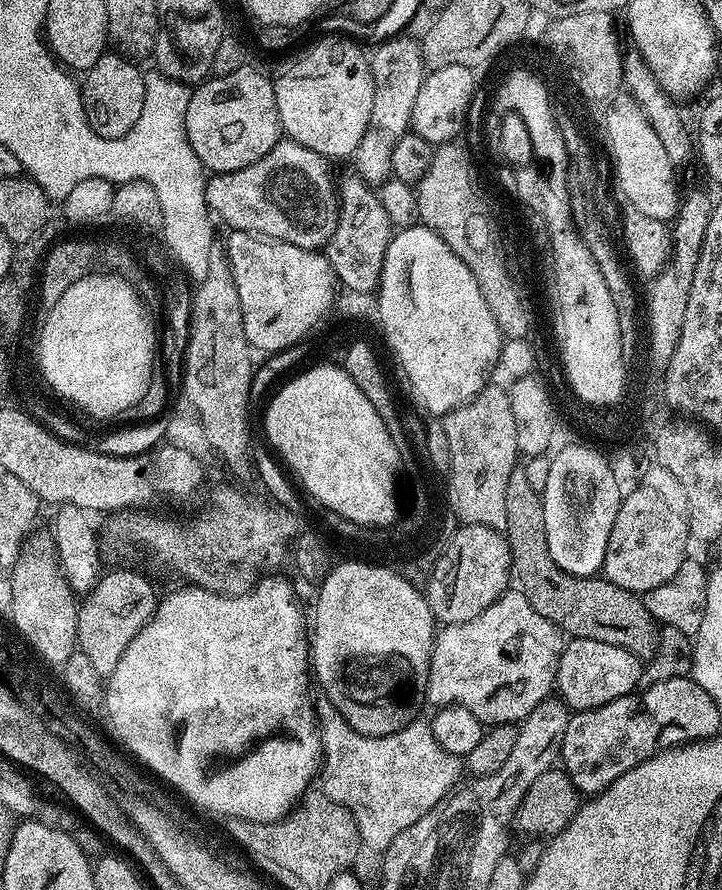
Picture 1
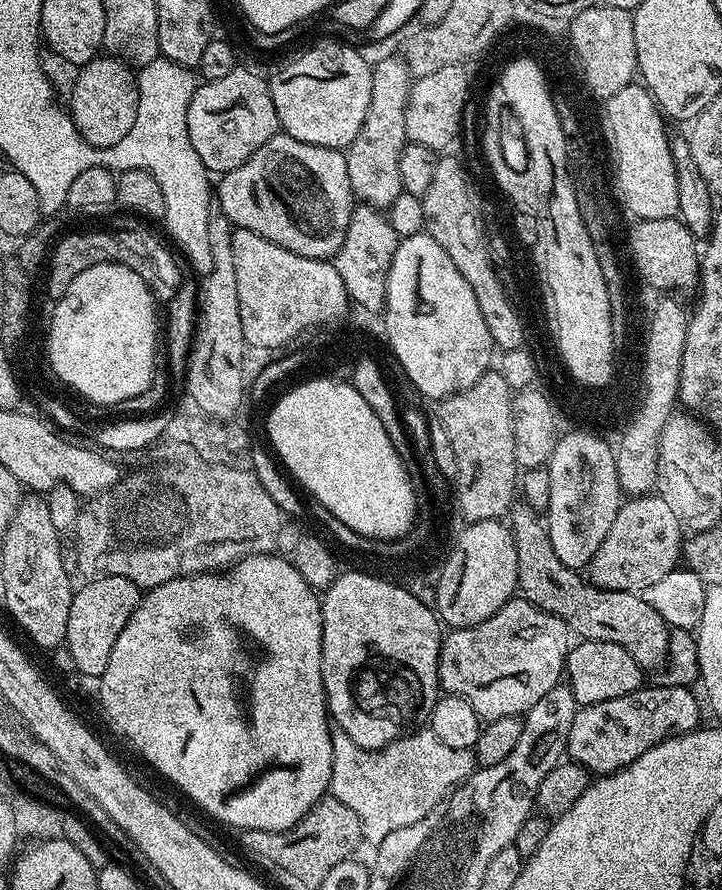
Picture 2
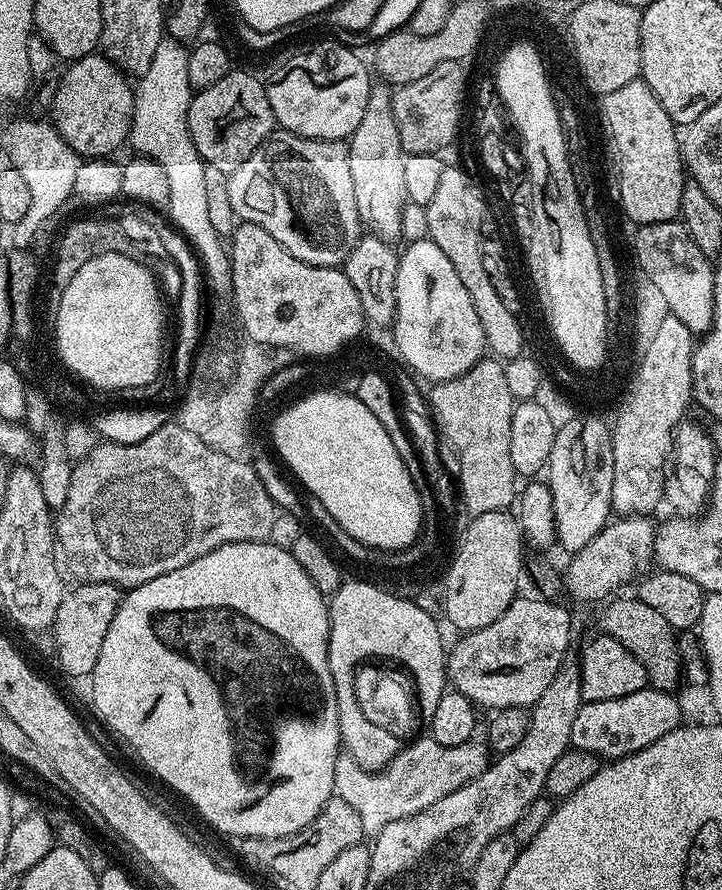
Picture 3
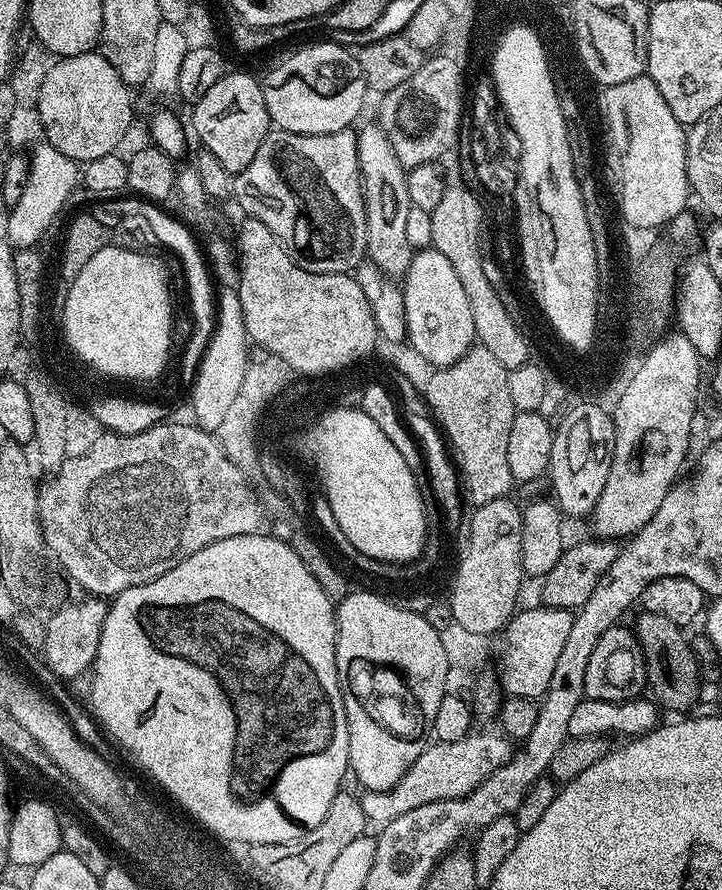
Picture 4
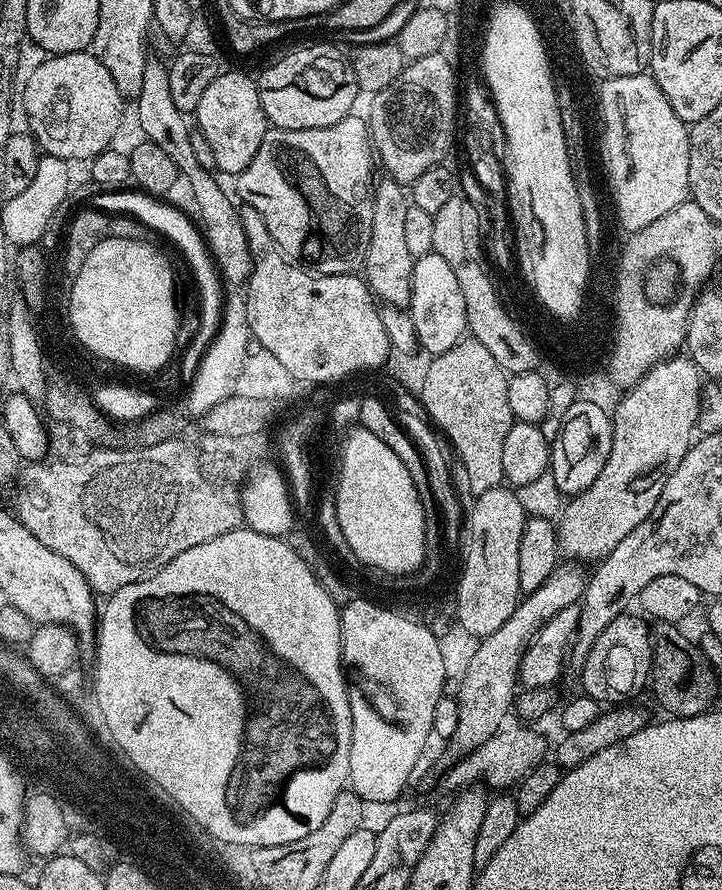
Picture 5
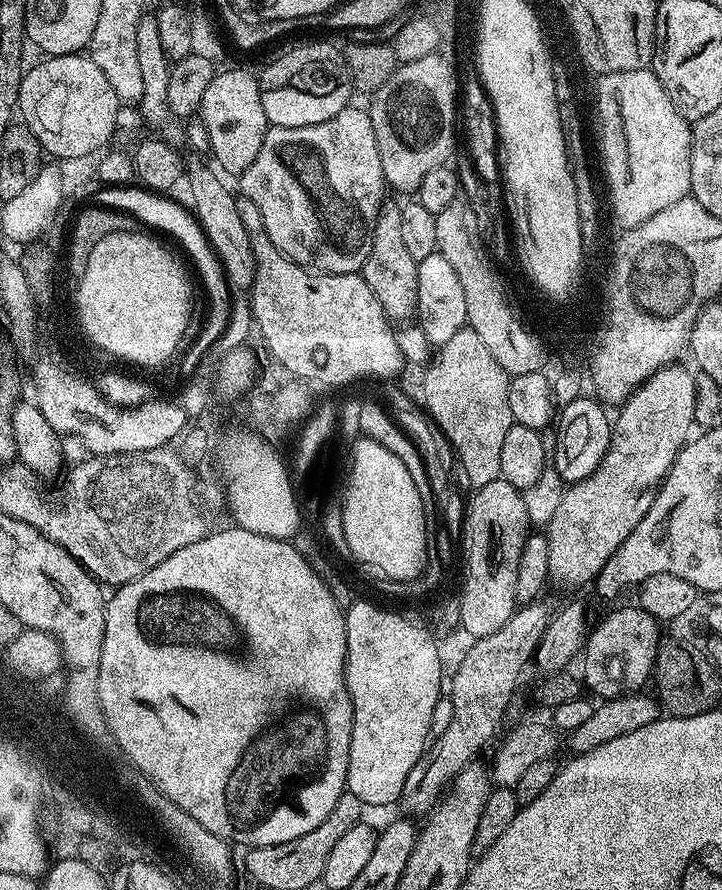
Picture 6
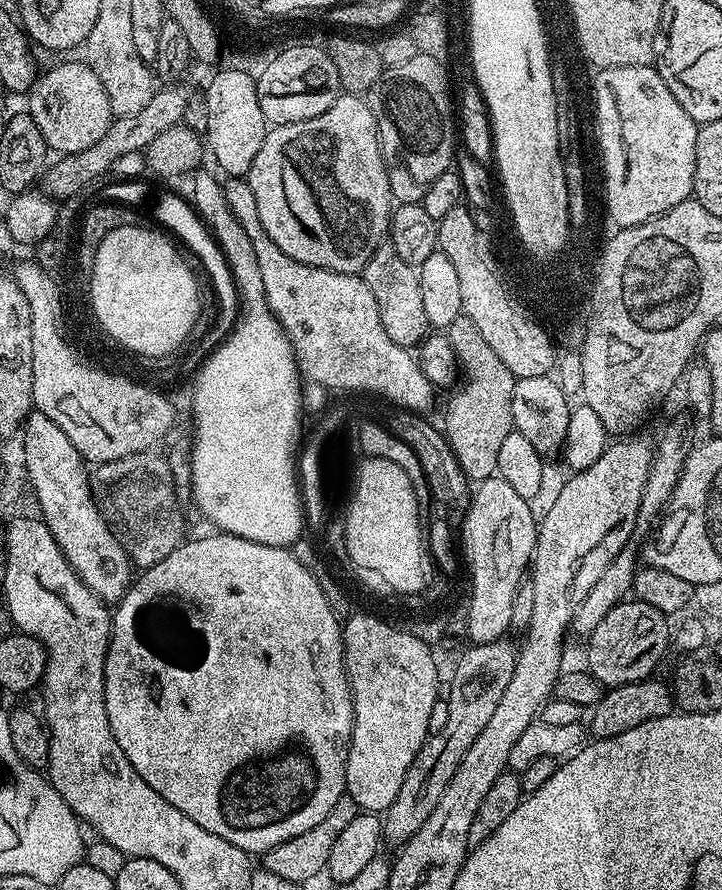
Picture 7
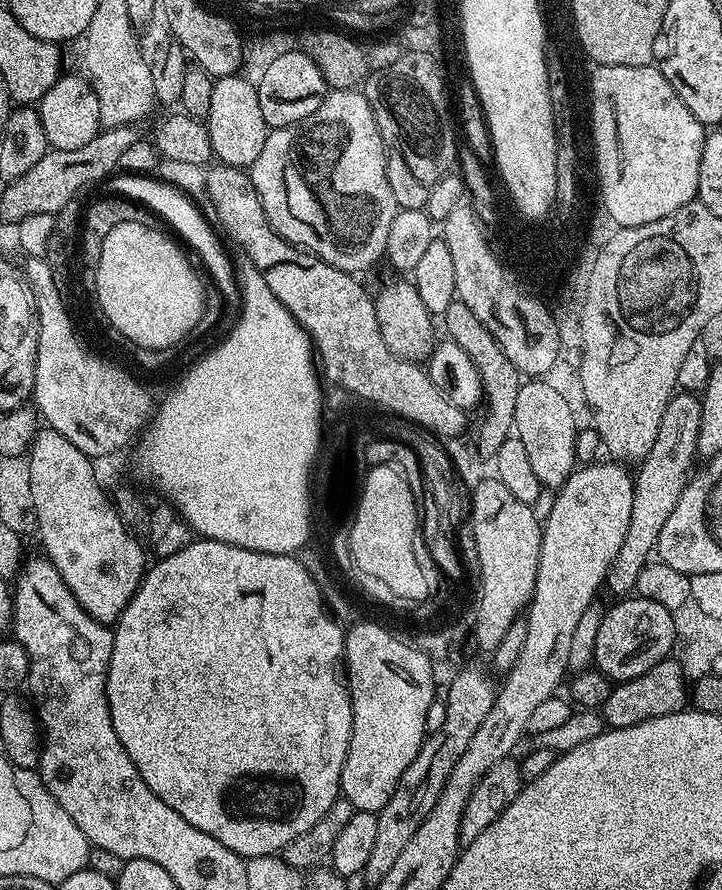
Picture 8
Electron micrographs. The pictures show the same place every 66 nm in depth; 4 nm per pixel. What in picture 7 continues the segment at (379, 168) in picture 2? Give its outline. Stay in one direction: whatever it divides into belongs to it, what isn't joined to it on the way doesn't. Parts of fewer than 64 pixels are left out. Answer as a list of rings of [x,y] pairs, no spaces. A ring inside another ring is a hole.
[[[385,242],[365,262],[362,275],[366,286],[370,286],[370,294],[374,294],[374,302],[378,302],[378,318],[382,318],[382,330],[386,330],[390,342],[409,350],[415,349],[430,332],[426,310],[422,307],[419,271],[410,262],[402,262],[398,250]]]

